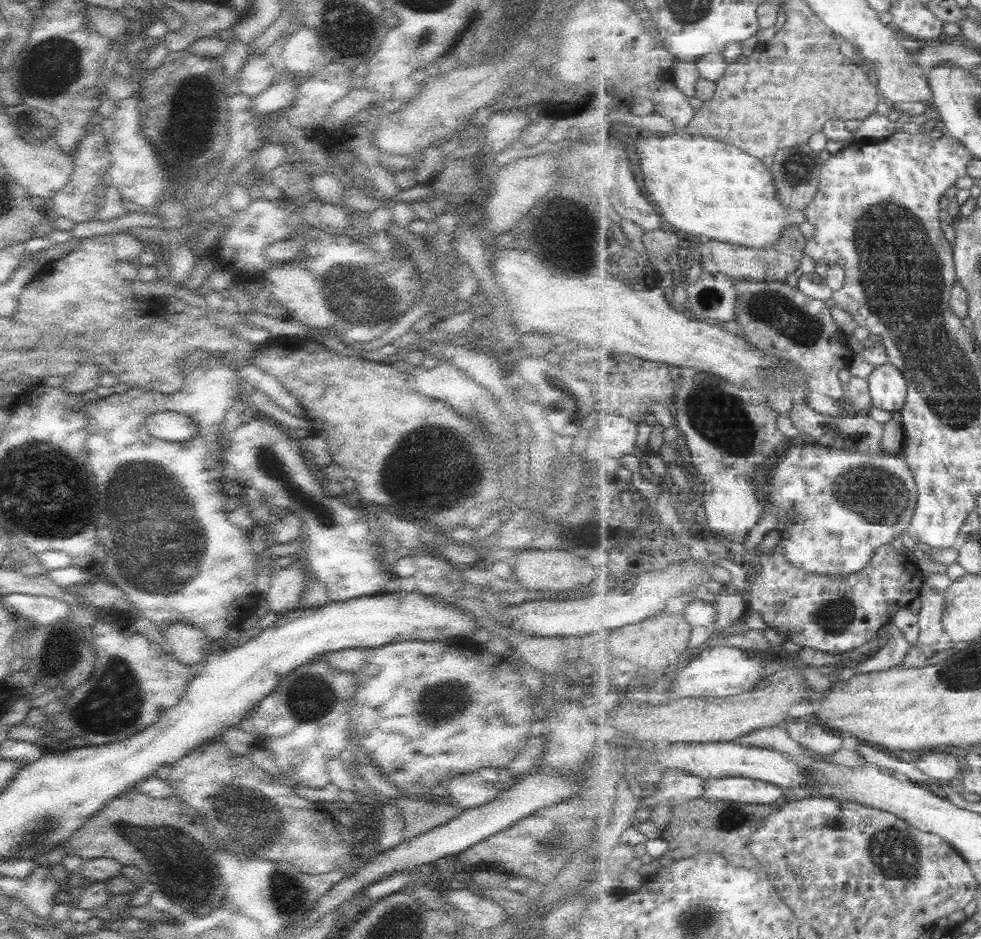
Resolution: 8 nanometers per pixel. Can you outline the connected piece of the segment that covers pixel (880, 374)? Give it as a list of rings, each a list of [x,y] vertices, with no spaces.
[[[890,362],[877,366],[868,376],[873,406],[888,412],[901,412],[910,392],[907,376]]]

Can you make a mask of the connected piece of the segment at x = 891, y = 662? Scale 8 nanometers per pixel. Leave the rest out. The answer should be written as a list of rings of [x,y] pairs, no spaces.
[[[891,624],[888,636],[882,647],[872,653],[871,657],[863,658],[862,664],[858,666],[855,675],[869,672],[879,672],[896,668],[908,654],[914,645],[905,637],[903,630]]]

